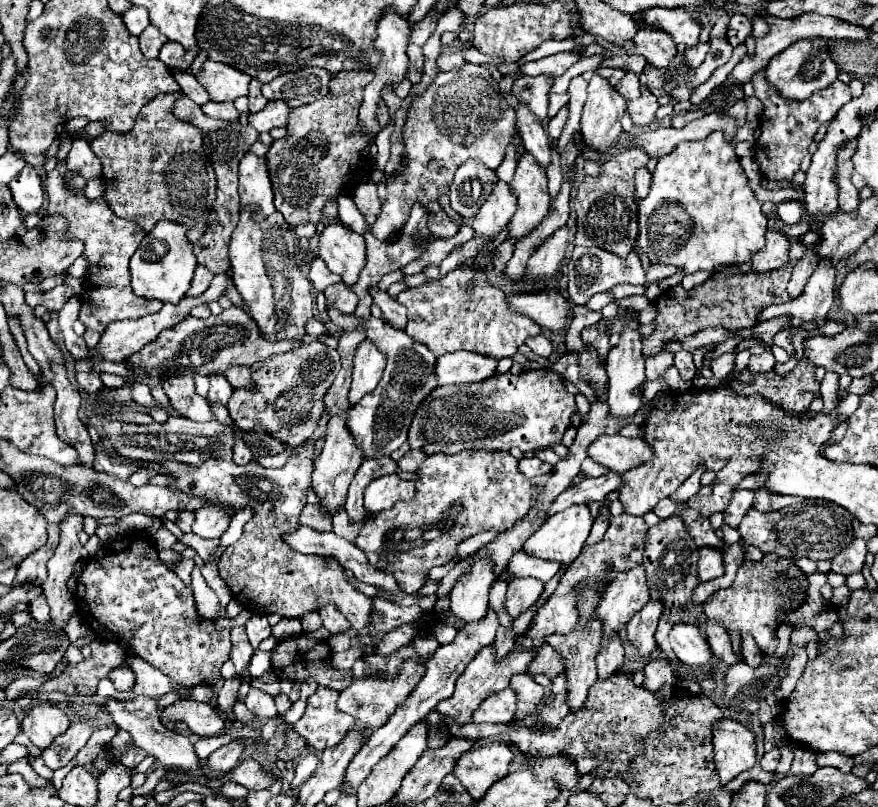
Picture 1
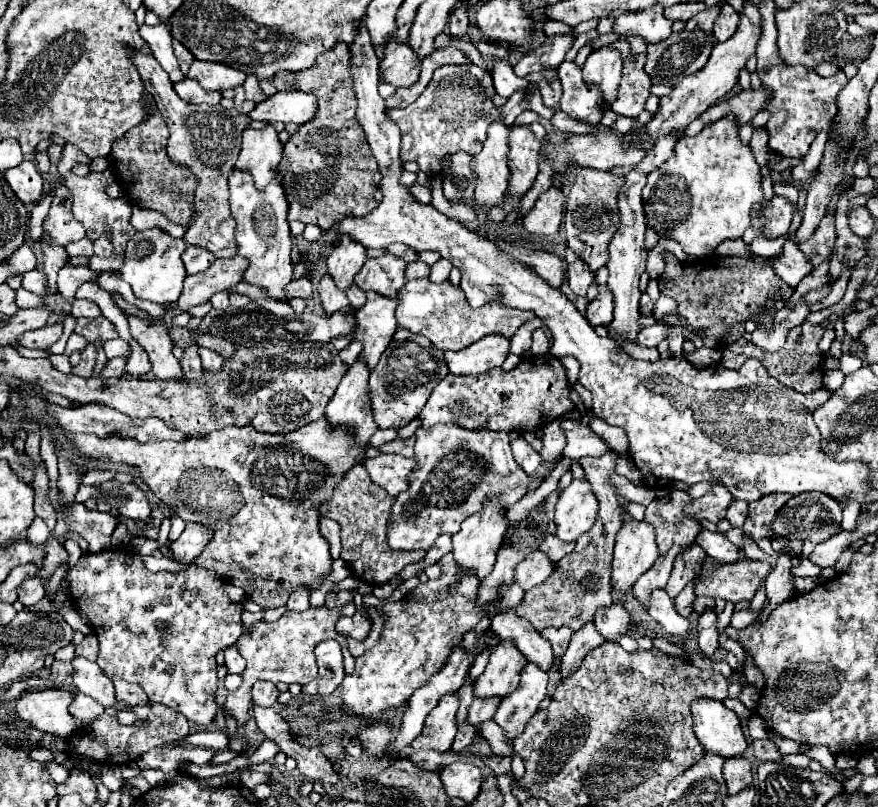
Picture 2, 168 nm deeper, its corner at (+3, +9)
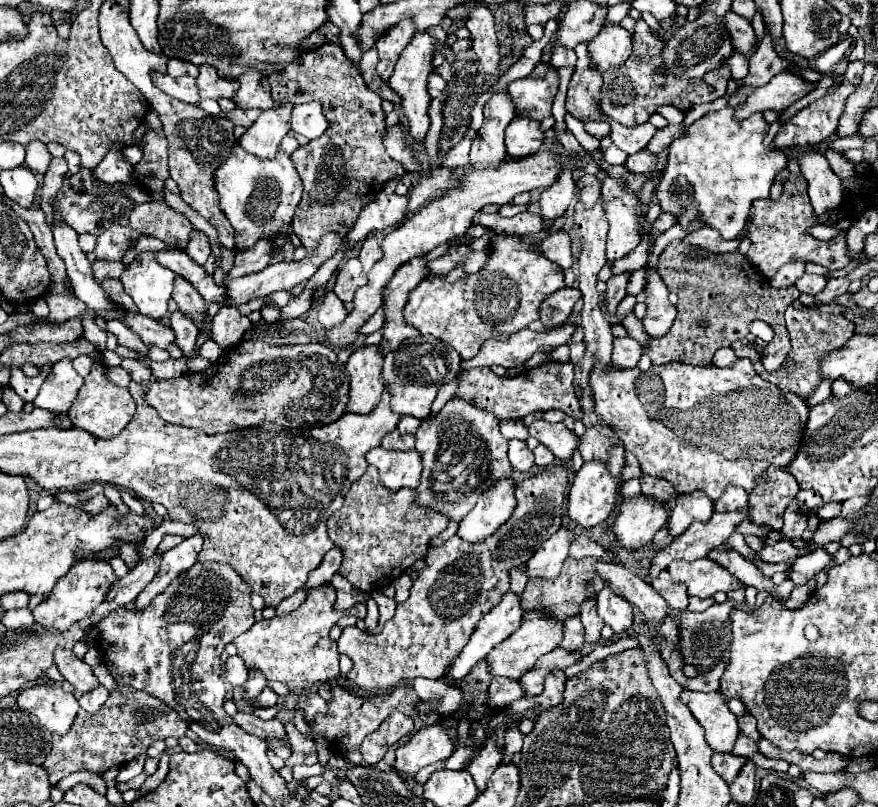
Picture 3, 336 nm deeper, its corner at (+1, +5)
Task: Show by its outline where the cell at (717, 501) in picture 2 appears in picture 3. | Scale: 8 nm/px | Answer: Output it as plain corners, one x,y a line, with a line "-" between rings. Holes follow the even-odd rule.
679,493
675,499
675,507
671,509
667,531
673,537
679,537
687,531
687,527
695,521
709,521
713,513
713,501
705,493

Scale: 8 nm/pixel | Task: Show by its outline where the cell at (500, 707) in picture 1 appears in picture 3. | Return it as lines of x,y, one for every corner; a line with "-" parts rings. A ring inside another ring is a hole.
527,611
523,615
523,623
517,629
517,633
513,633
511,637
507,637
507,641
501,641
489,655
487,655
487,663
489,663
489,671
495,677
509,677
509,679
519,679
523,677
523,673
527,673
535,661
553,651
561,639
563,639
563,631
565,625
563,621
557,621
555,617
551,617
547,611

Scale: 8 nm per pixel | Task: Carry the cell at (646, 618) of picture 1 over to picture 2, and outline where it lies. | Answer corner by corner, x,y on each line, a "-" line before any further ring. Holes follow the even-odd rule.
675,545
673,549
669,549
669,553
665,557
657,557
655,565
643,573
639,579
637,579
637,585
633,587
633,595
635,599
643,605
643,609
647,611
649,607
649,597
651,597
651,591
653,589
665,589
665,583
669,579
669,573
673,569
673,561
677,557
681,549

